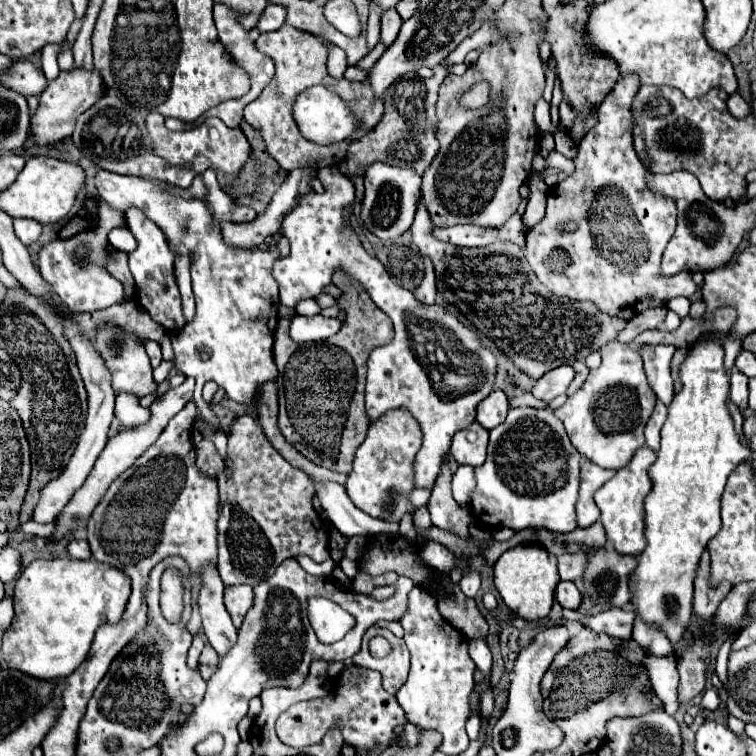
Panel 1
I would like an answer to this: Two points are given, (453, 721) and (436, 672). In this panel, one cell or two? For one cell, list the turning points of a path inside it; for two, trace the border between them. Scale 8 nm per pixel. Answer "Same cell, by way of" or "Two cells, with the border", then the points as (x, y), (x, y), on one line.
Same cell, by way of (445, 697)

